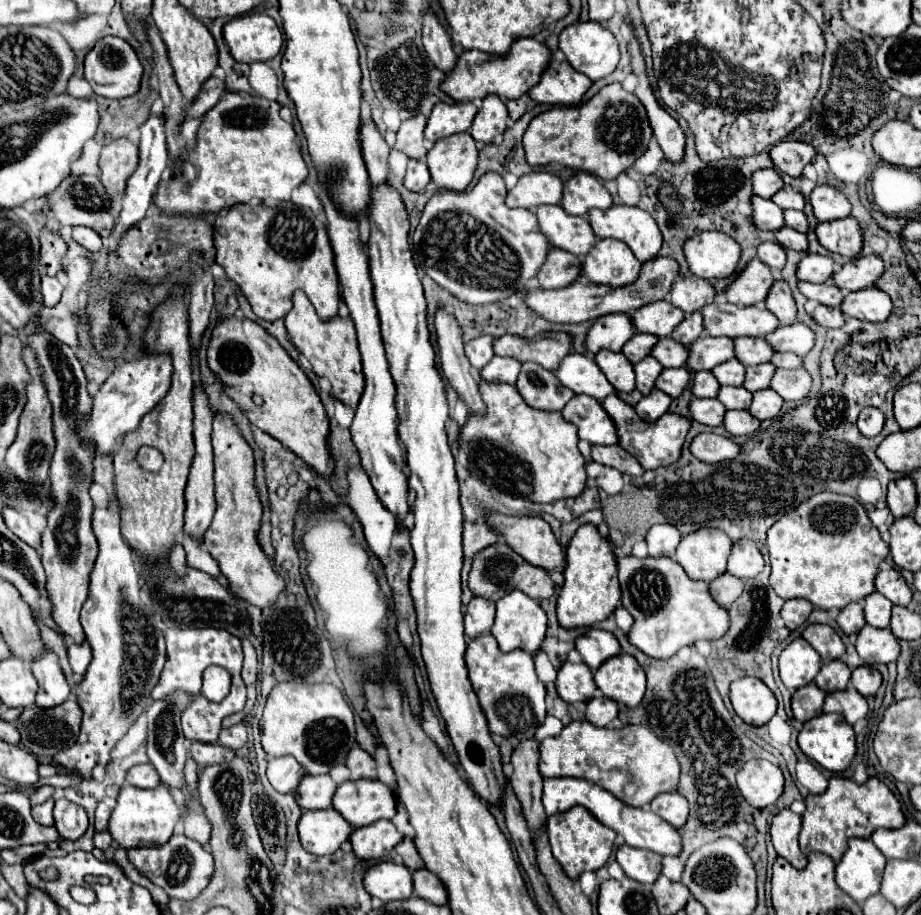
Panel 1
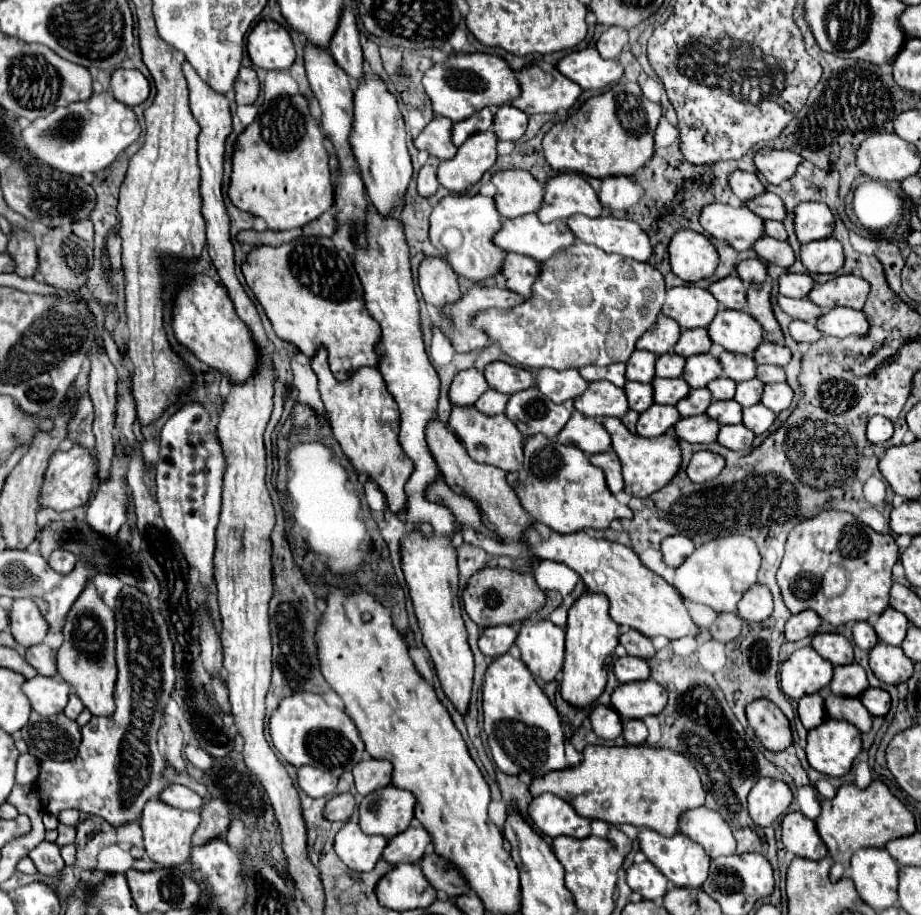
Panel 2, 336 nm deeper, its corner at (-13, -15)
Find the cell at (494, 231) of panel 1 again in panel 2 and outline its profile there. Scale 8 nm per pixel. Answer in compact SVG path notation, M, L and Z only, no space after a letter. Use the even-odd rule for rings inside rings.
M447 195L443 197L437 207L431 213L431 229L429 229L429 237L431 243L441 251L441 257L453 267L453 271L465 279L471 279L473 283L483 283L489 277L497 277L501 273L501 265L507 257L505 251L501 251L499 245L493 243L493 235L501 229L501 215L495 207L495 199L493 197L485 197L485 195ZM447 227L457 227L463 233L463 245L455 251L445 249L439 243L439 235L441 231L445 231Z

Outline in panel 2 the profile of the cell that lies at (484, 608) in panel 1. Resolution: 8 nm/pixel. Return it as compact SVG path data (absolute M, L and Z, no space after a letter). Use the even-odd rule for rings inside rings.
M511 625L487 627L479 637L479 649L489 657L499 657L509 651L515 637L517 637L517 633Z

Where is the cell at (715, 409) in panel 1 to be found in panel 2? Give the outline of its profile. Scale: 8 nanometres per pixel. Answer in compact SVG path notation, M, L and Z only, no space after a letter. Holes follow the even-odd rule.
M703 413L677 421L675 431L679 439L685 439L689 443L713 443L719 435L719 423Z

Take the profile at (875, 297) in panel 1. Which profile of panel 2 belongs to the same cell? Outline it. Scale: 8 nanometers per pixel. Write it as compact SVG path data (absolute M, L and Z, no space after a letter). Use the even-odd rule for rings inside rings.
M835 307L833 311L825 311L821 315L817 327L823 335L833 335L833 337L865 335L869 331L869 319L863 311L851 307Z

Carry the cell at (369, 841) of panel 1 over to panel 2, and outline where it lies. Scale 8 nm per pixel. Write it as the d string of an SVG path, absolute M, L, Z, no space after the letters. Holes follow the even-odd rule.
M409 827L407 831L389 839L383 851L383 859L393 865L417 863L425 853L425 847L429 845L429 841L431 837L423 827Z

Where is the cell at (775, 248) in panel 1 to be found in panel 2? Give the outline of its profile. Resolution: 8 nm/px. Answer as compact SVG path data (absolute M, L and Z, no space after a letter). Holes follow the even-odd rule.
M745 259L737 265L737 275L747 285L761 285L767 279L767 263L761 259Z

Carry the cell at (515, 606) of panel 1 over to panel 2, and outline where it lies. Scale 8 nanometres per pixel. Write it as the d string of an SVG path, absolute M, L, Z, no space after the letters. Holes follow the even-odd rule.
M525 619L521 621L515 645L521 649L521 659L525 659L529 671L549 683L563 667L563 641L565 631L551 621Z

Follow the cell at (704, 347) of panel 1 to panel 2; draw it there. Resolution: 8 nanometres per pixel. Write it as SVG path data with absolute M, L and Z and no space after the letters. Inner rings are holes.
M701 353L701 355L689 357L687 365L685 365L685 371L683 371L683 379L693 389L707 387L711 381L715 381L721 375L723 375L721 363L711 353Z

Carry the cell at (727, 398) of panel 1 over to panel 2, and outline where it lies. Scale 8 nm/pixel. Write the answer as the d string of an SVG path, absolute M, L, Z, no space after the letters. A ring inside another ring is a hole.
M713 401L709 405L707 415L715 419L719 425L729 425L729 423L741 423L741 411L743 407L737 401Z

